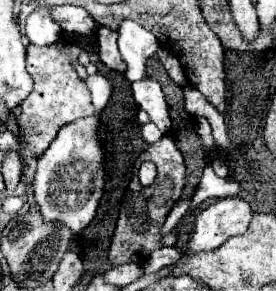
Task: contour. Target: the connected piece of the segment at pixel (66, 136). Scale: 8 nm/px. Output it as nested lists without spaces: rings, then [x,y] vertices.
[[[100,111],[92,119],[68,123],[68,127],[62,127],[52,145],[40,155],[38,169],[32,179],[32,189],[44,223],[62,223],[78,233],[94,219],[98,201],[104,191],[104,153],[96,137],[98,125]]]

